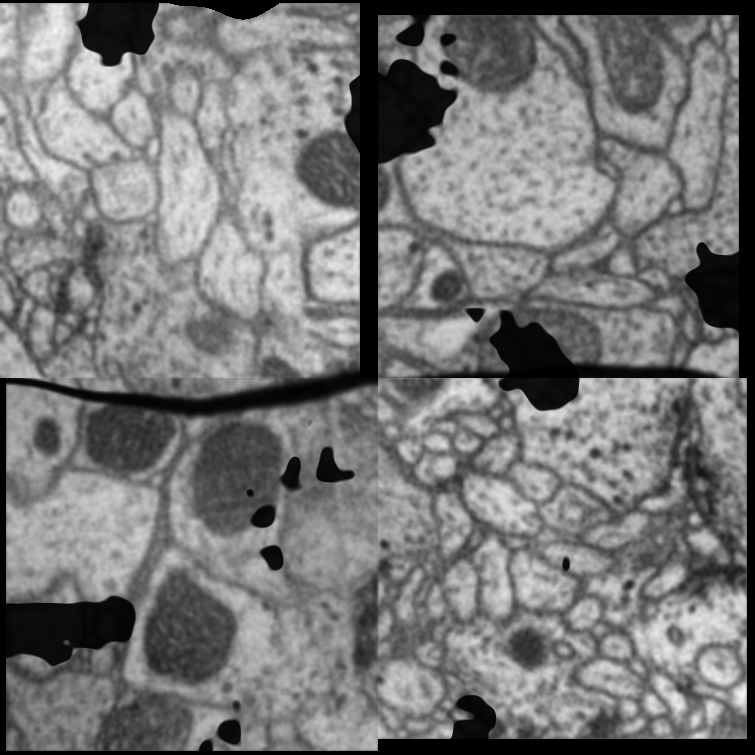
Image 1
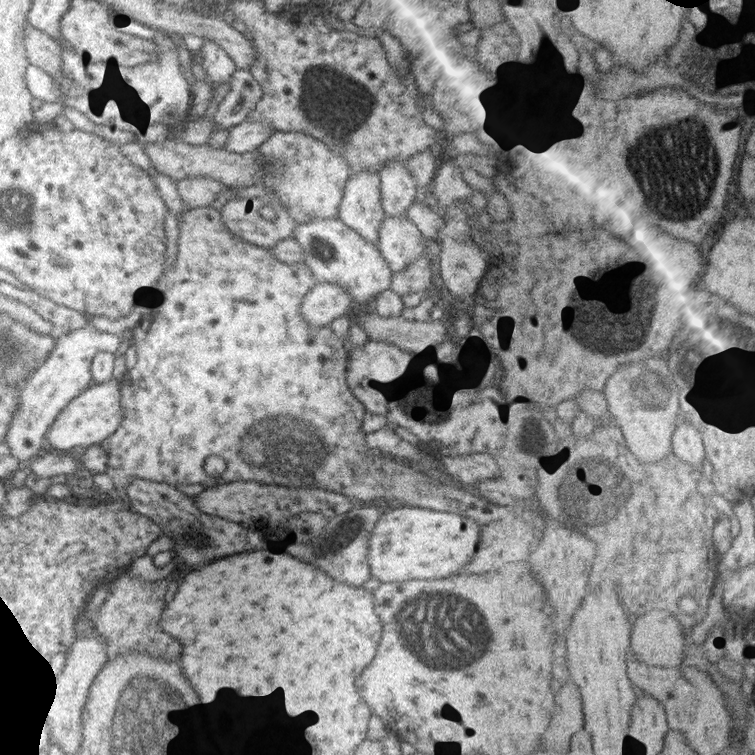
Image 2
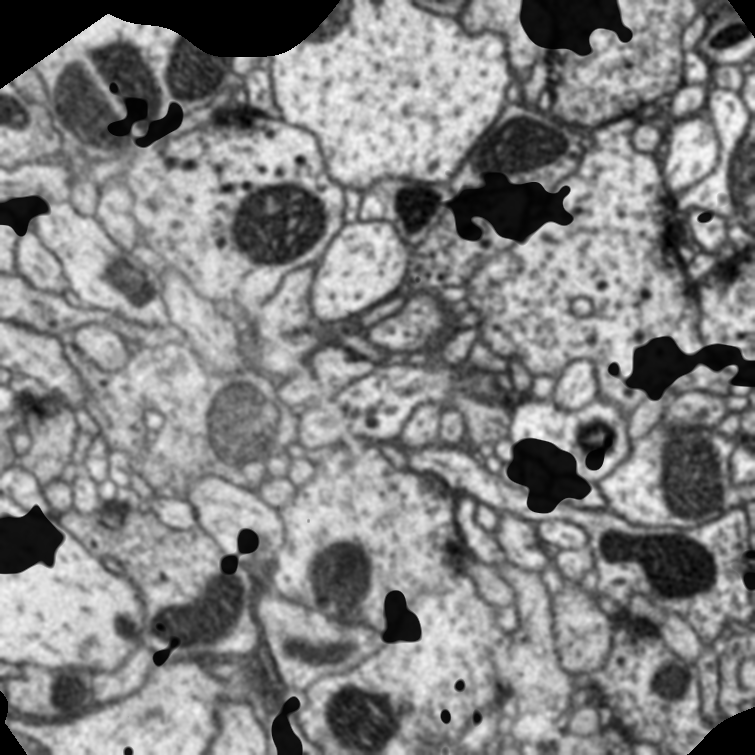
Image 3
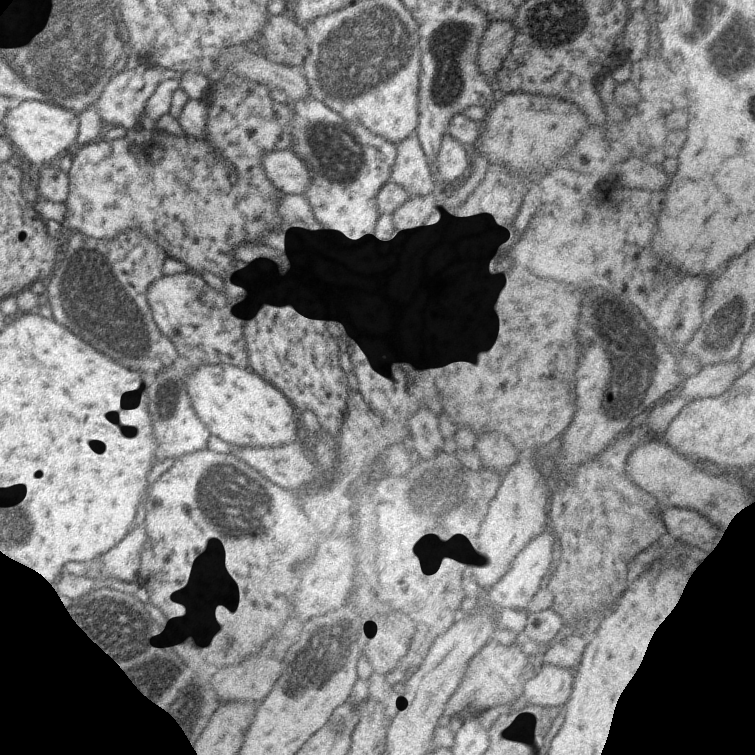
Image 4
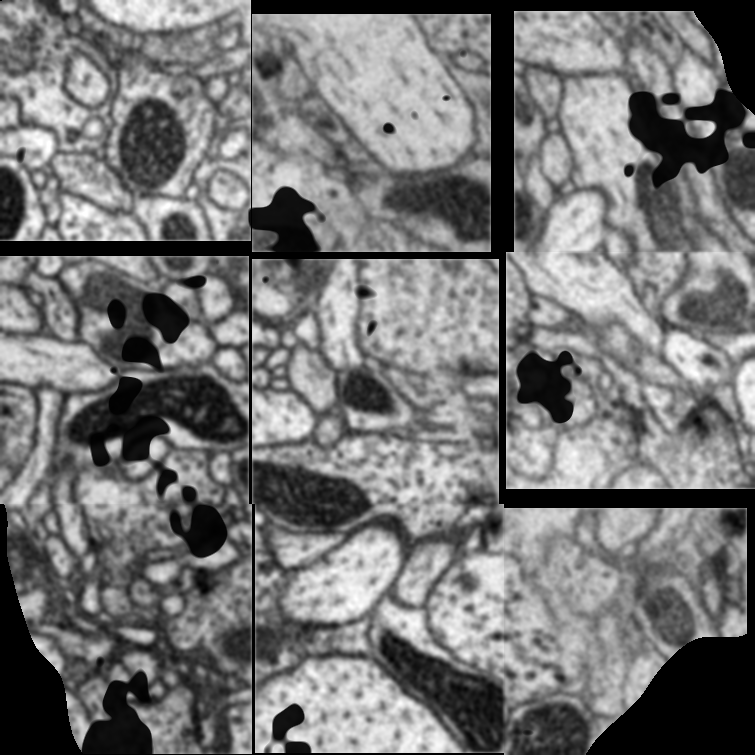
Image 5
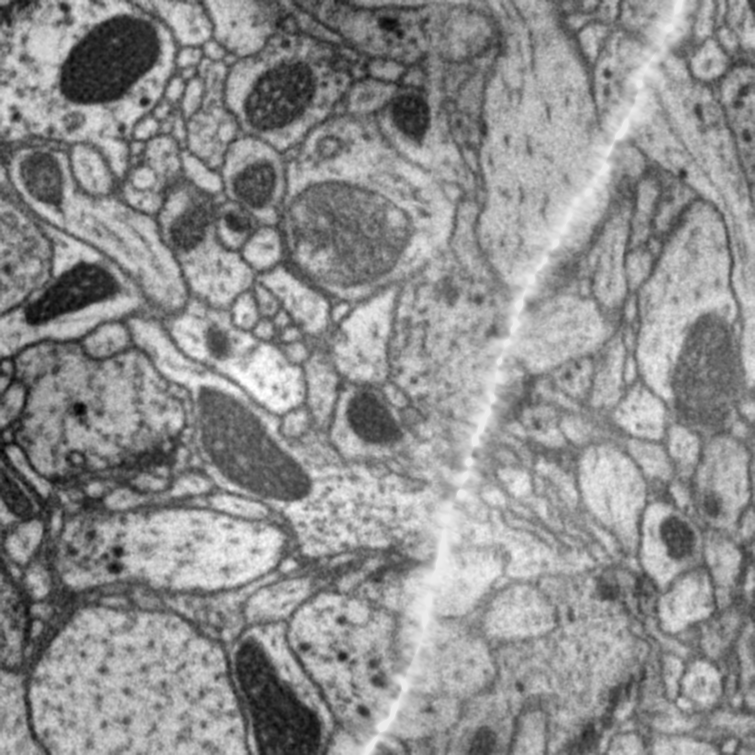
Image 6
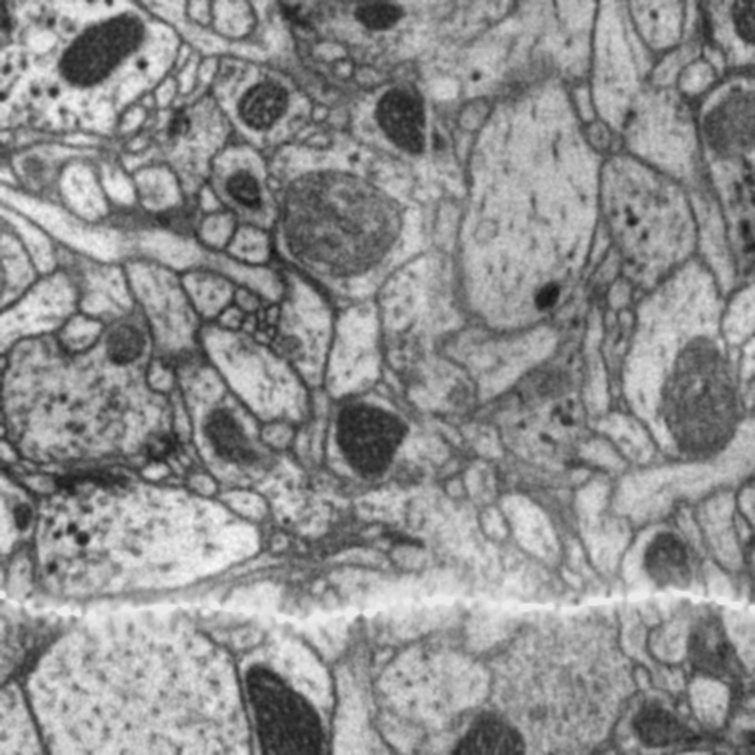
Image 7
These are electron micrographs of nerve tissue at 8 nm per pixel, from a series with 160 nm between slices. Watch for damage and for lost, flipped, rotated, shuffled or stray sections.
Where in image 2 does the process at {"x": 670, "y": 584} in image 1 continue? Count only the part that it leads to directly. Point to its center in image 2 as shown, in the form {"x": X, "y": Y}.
{"x": 244, "y": 93}

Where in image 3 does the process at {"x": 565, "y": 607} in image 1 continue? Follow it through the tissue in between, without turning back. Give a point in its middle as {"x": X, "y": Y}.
{"x": 680, "y": 477}

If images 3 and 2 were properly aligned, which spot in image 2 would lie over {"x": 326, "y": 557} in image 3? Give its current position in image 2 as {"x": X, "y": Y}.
{"x": 604, "y": 338}

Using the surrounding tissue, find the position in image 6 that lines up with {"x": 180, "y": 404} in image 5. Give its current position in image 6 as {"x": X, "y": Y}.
{"x": 193, "y": 311}

